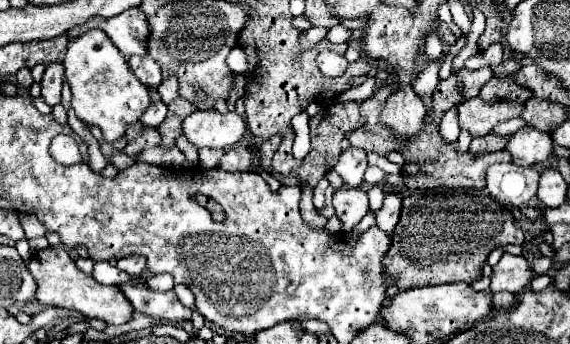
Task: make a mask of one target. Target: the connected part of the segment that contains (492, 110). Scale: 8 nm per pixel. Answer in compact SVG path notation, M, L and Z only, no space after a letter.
M473 97L459 105L459 123L463 129L469 129L473 137L487 135L495 125L519 117L523 107L525 103L519 101L483 101L481 97Z

